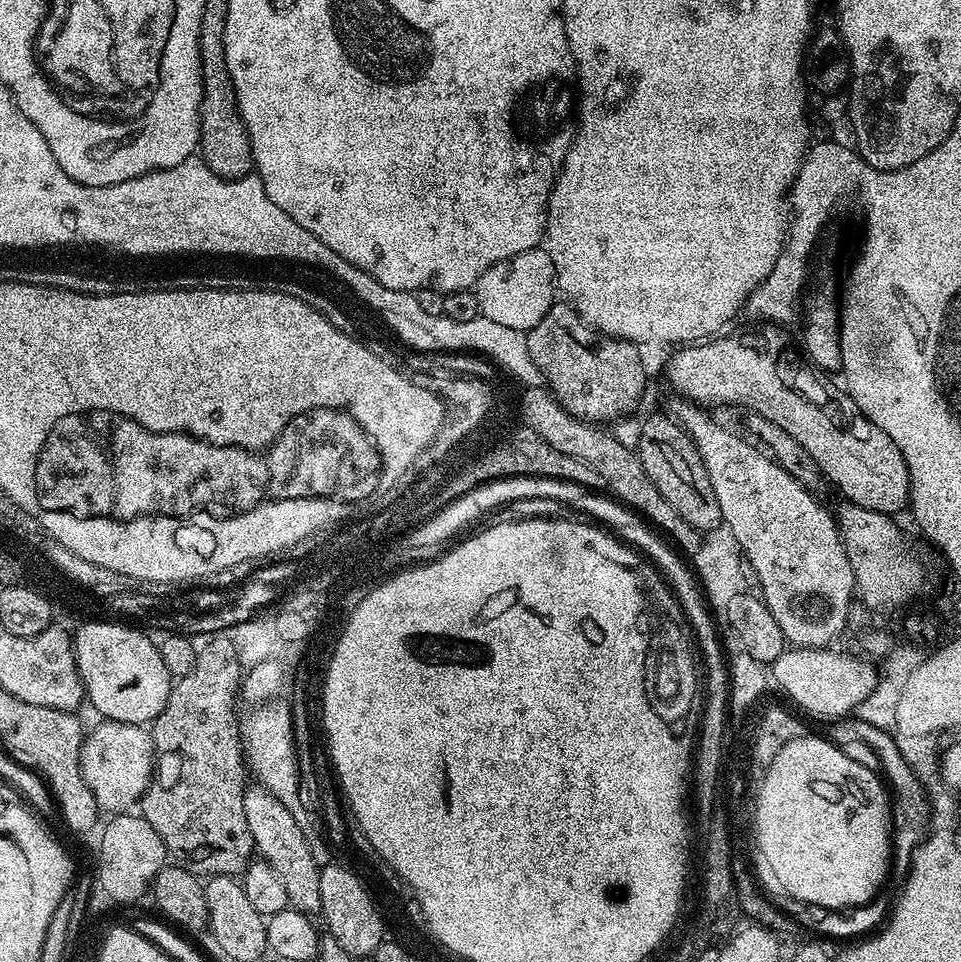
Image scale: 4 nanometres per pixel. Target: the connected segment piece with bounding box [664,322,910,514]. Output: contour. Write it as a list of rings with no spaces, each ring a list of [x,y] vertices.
[[[764,322],[759,325],[757,332],[744,332],[741,336],[724,336],[728,334],[720,334],[715,338],[709,338],[703,342],[693,342],[687,346],[680,346],[675,349],[676,352],[668,360],[668,365],[664,368],[664,376],[668,379],[668,384],[673,388],[677,397],[690,400],[694,404],[701,406],[709,406],[708,404],[733,404],[736,408],[749,408],[749,413],[761,416],[762,418],[770,418],[770,422],[774,422],[774,426],[782,426],[782,430],[786,430],[786,434],[790,434],[790,438],[794,438],[794,442],[798,442],[798,446],[802,446],[810,454],[810,458],[814,458],[814,462],[818,466],[818,470],[824,475],[825,481],[829,485],[832,484],[837,488],[839,495],[845,500],[857,503],[866,510],[878,511],[889,514],[897,514],[909,507],[910,501],[910,474],[909,468],[906,466],[907,458],[902,454],[902,450],[898,446],[894,446],[894,442],[890,438],[890,434],[886,434],[878,426],[871,424],[862,414],[862,410],[855,404],[848,395],[847,391],[839,383],[835,384],[835,379],[829,378],[827,375],[821,374],[815,367],[809,366],[807,363],[800,364],[802,356],[799,351],[792,349],[792,344],[788,341],[788,336],[784,333],[783,327],[777,326],[772,322]]]

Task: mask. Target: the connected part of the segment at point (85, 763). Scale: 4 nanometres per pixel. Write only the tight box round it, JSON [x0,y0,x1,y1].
[80,720,156,814]

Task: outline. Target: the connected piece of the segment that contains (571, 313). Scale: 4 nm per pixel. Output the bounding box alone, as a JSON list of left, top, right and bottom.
[526,302,646,425]

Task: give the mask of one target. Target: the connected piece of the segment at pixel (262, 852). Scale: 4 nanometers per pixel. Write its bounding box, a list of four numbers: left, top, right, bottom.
[244,786,321,914]

